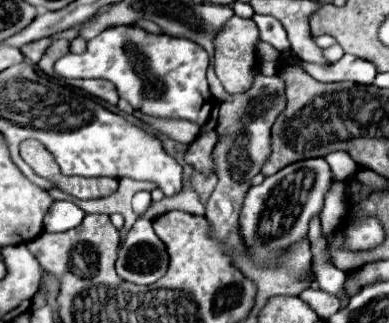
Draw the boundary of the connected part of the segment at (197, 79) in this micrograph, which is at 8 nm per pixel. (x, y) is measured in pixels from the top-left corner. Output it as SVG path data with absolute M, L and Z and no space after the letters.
M113 26L95 36L87 42L85 54L67 54L55 62L55 72L61 78L105 78L115 84L119 98L127 100L135 110L155 116L155 118L179 118L189 120L197 126L203 126L209 120L213 110L213 96L207 86L205 70L209 66L207 52L187 40L187 38L173 38L169 34L149 34L135 26Z

